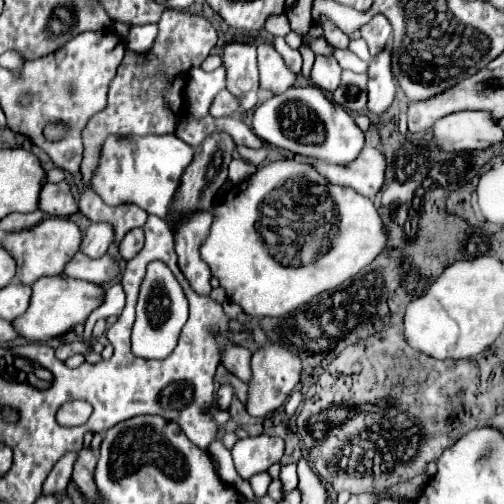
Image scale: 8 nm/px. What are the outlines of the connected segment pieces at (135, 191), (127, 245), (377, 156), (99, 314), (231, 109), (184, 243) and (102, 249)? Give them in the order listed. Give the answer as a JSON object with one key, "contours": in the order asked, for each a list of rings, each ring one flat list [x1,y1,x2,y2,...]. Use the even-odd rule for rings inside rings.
{"contours":[[[110,136,104,142,96,176,92,178,94,190,110,206,132,202,148,214,164,218,172,204,172,194,180,186,180,178,194,160,194,148,176,136]],[[134,228,120,242,120,256,124,260,132,260,142,250,142,246,144,246,144,230,142,228]],[[366,146,364,152,360,152,358,160,348,166,316,164,316,170,332,184,348,186,366,198,374,198,384,184,386,156,374,146]],[[116,282,112,288,106,290,106,300,102,302,100,308,96,308,90,318,86,320,86,332,84,332,84,342,90,346,90,336,92,336,92,326,96,320,100,318,108,318,108,316,120,316,122,308,126,304,126,292,122,288,120,282]],[[222,90,218,96,216,96,216,100,212,102,212,108,210,108,210,114,214,116,214,118,222,118,222,116,232,116,232,114,236,114,238,112,238,102,230,96,230,92,228,90]],[[200,212,196,220,188,220,184,228,176,228,174,240,176,240,176,254,178,254,178,266,192,288,196,288,198,294,210,294,210,268,200,258,200,246,208,236,208,230,212,226,212,214]],[[92,222,86,230,86,238,82,244,82,252,86,252,92,258,98,258,102,254,106,254,108,246,114,242,114,228,110,224,100,224,100,222]]]}

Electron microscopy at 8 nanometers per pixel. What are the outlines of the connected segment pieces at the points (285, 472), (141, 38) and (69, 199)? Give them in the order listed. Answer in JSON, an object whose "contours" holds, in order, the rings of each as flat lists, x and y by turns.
{"contours":[[[286,464,280,470,280,482,282,482,282,494,286,496,298,486,298,476,296,476,296,464]],[[154,24,130,28,130,34,126,38,126,46,132,50,138,50,138,52,144,52,144,50,152,48,154,38,156,38,156,26]],[[46,182,40,192,40,210,48,216,72,216,78,212,78,204,70,192,68,182]]]}

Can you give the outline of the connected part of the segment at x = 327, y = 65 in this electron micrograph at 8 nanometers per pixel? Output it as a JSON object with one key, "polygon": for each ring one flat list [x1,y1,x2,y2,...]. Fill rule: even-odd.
{"polygon":[[316,56,314,68,312,68,312,82,324,92,334,94,336,88,340,86,340,76,342,68,338,66,336,58,326,58,326,56]]}

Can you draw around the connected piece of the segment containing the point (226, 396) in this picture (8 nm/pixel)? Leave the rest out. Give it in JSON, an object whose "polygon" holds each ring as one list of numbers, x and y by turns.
{"polygon":[[222,384,222,386,218,388,218,392,216,392,218,406,220,406,222,410,226,410,226,408,230,406,230,400,232,400,232,396,234,396,234,388,232,388,230,384]]}

